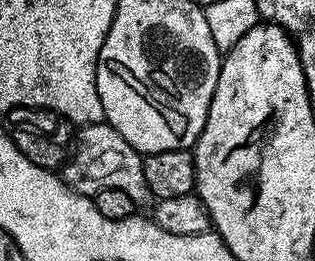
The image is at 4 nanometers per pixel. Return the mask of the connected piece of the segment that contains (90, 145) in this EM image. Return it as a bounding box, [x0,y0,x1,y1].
[62,121,153,204]

